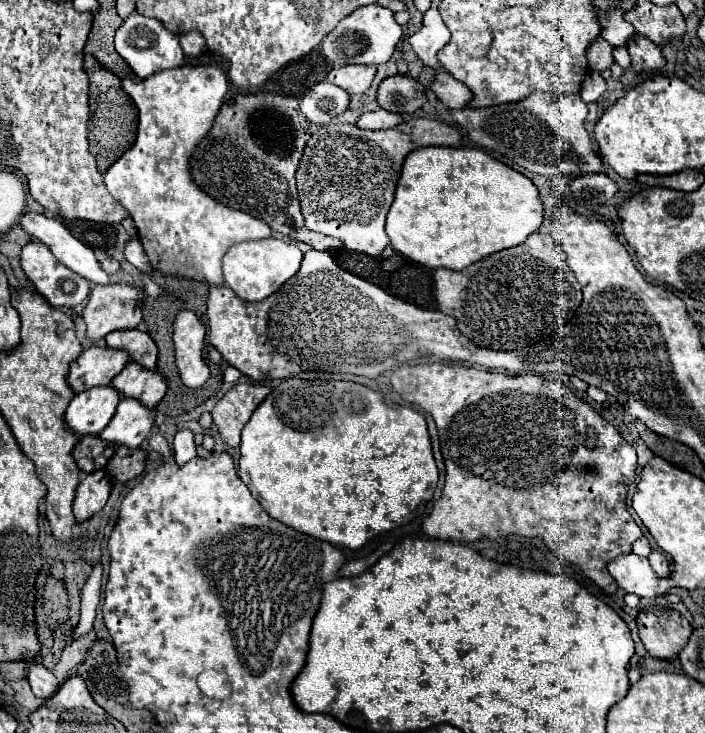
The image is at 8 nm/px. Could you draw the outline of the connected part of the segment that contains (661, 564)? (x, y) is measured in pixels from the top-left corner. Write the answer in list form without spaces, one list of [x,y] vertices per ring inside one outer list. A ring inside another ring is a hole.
[[[652,551],[648,555],[648,559],[650,559],[650,565],[652,565],[656,575],[670,577],[670,565],[668,565],[668,559],[666,559],[666,555],[662,551]]]

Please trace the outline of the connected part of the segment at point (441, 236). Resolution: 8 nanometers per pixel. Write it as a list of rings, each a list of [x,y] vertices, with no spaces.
[[[420,147],[404,159],[394,203],[386,217],[386,233],[392,247],[414,263],[462,271],[490,253],[520,245],[540,227],[542,213],[534,183],[488,153],[474,147]]]

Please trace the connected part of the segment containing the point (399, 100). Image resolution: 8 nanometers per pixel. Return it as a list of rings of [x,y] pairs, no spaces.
[[[408,75],[386,77],[378,87],[378,103],[386,111],[414,113],[426,103],[426,87]]]

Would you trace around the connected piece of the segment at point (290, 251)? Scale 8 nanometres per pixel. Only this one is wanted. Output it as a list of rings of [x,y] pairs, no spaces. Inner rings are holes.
[[[260,239],[260,241],[242,241],[232,245],[224,259],[222,259],[222,271],[226,285],[244,301],[262,301],[268,295],[272,295],[278,287],[282,287],[290,277],[296,275],[302,263],[302,251],[286,243],[282,239]]]

